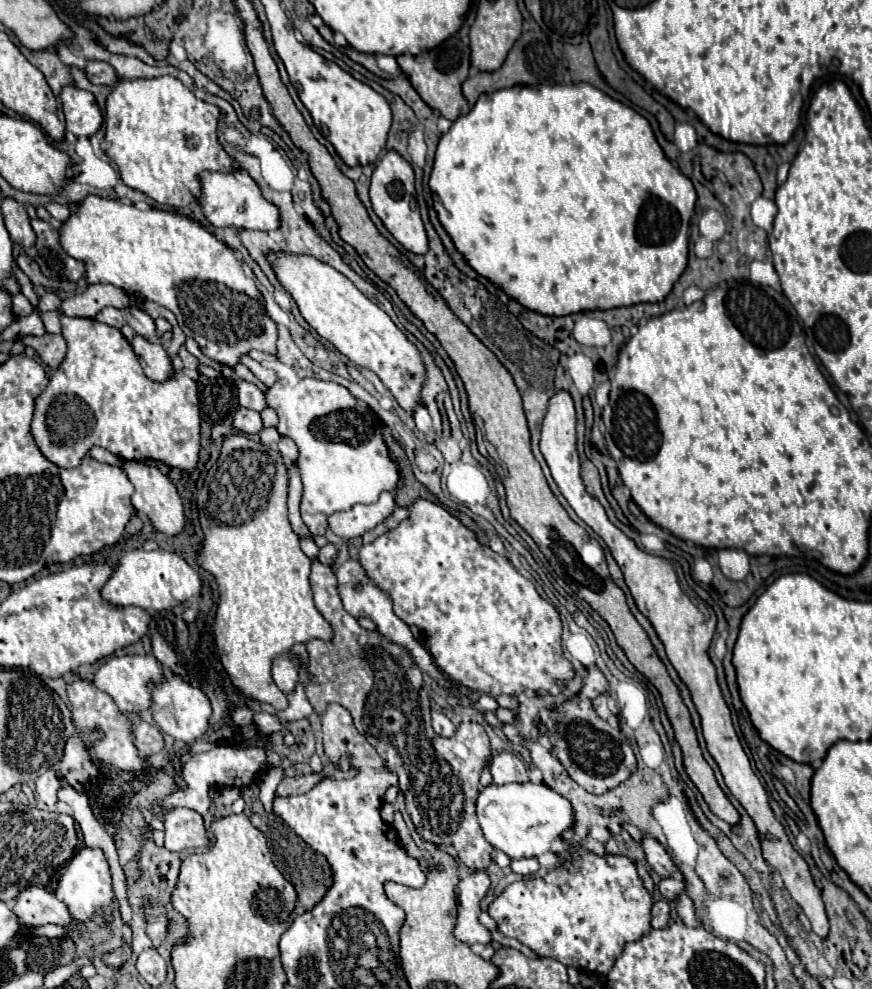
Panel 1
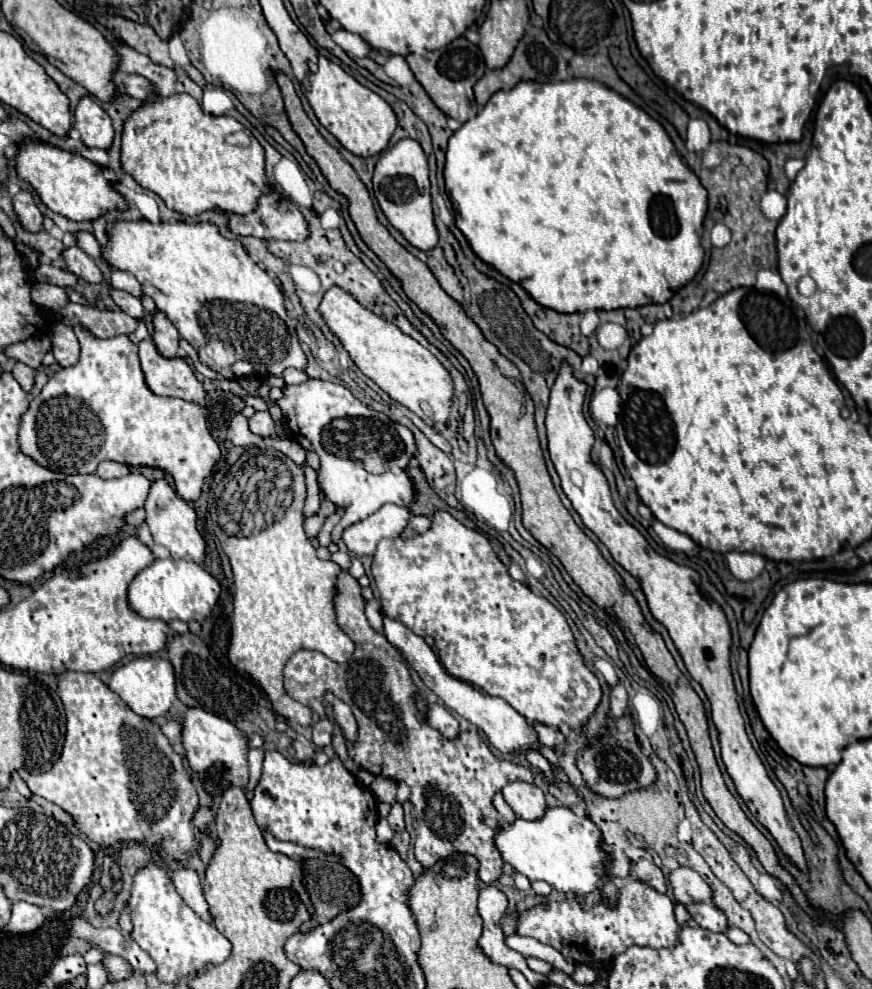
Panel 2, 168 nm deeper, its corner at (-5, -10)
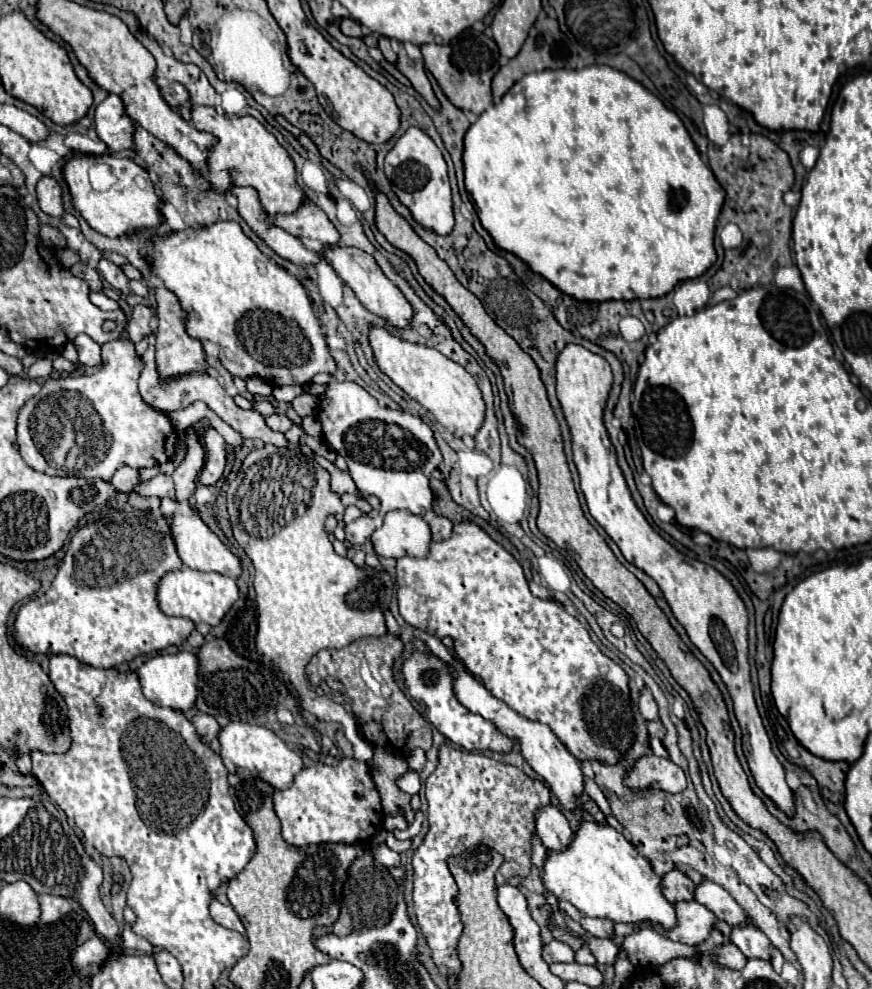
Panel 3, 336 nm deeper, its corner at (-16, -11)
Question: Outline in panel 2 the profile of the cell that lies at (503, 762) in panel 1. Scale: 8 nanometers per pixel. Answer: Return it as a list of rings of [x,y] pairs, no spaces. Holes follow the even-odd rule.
[[[511,782],[505,786],[503,796],[515,814],[523,820],[539,820],[547,810],[543,792],[537,786],[529,786],[527,782]]]

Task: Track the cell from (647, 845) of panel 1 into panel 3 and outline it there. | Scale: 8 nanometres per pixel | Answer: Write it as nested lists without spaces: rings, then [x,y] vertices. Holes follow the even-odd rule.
[[[704,879],[702,883],[698,883],[694,899],[700,905],[708,907],[708,911],[712,911],[718,919],[726,921],[728,925],[744,925],[746,923],[744,909],[732,899],[732,895],[724,887],[720,887],[714,881]]]

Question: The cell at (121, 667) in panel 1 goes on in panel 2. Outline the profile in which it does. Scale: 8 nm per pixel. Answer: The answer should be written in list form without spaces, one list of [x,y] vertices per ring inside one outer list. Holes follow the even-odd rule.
[[[161,656],[135,658],[135,660],[123,664],[119,670],[113,672],[109,688],[113,692],[117,692],[135,714],[141,714],[143,718],[163,716],[171,708],[171,704],[175,700],[173,664],[167,658],[161,658]]]

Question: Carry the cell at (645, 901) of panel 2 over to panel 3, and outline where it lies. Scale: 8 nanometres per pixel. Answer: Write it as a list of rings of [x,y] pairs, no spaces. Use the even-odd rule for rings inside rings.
[[[696,901],[674,903],[674,907],[676,907],[676,927],[672,931],[660,931],[660,927],[656,927],[656,923],[642,923],[642,927],[650,927],[658,935],[662,935],[670,941],[678,941],[678,943],[686,943],[686,945],[702,943],[708,937],[712,925],[716,921],[714,913]]]

